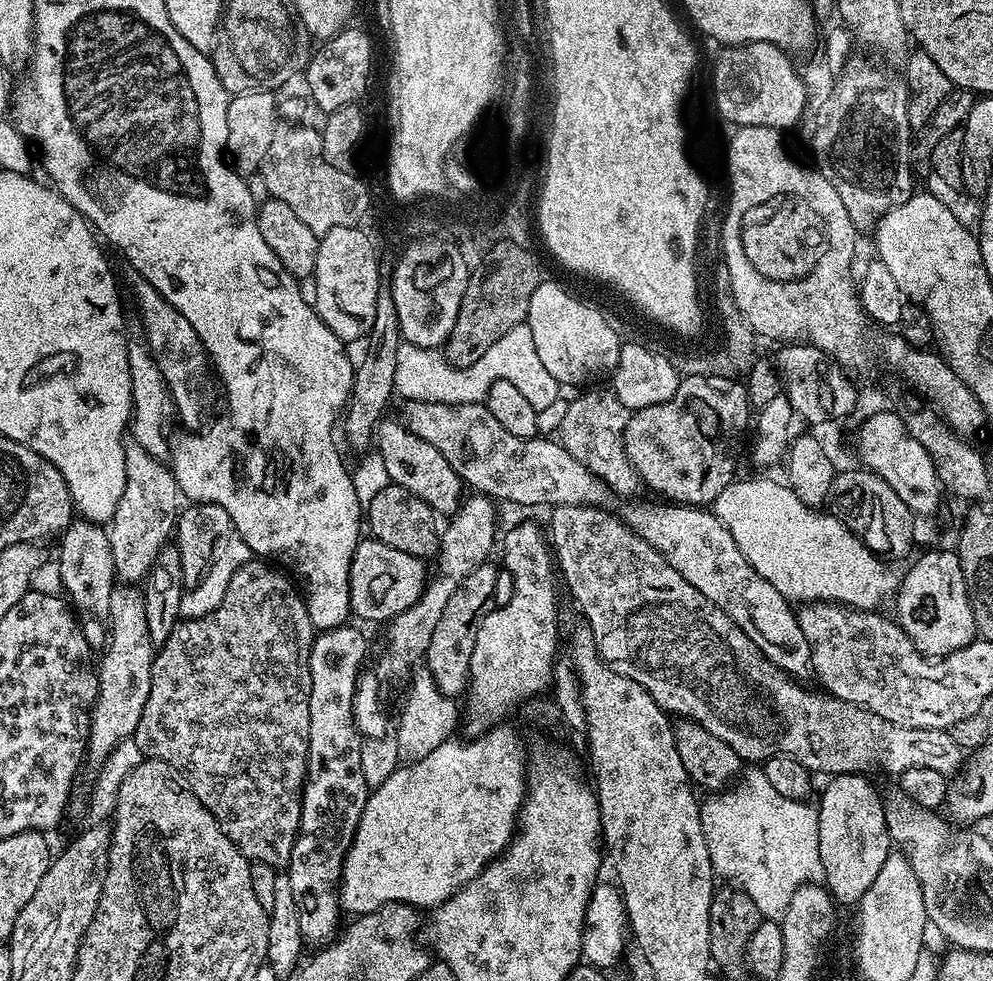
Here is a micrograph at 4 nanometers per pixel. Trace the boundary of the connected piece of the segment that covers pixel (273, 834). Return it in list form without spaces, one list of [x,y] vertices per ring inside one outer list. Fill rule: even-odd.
[[[253,558],[242,565],[234,574],[234,578],[230,578],[230,586],[226,586],[226,598],[222,598],[222,602],[214,611],[197,620],[181,619],[176,629],[170,634],[170,638],[166,638],[166,642],[159,645],[158,651],[152,658],[150,698],[146,698],[146,710],[142,710],[142,718],[138,718],[134,739],[141,757],[166,762],[176,771],[176,775],[187,784],[190,791],[198,798],[198,802],[202,802],[202,806],[210,810],[220,829],[228,835],[230,842],[234,842],[234,846],[238,846],[238,850],[249,862],[284,870],[288,867],[296,835],[300,832],[304,779],[308,773],[310,690],[312,689],[308,663],[312,653],[314,629],[310,622],[308,607],[304,604],[303,595],[298,591],[297,585],[283,571],[275,572],[268,564],[271,563]]]

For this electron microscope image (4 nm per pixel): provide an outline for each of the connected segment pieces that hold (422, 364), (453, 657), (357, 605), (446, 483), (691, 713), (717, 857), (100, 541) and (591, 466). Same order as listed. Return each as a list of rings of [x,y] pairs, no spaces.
[[[527,322],[507,331],[478,362],[463,370],[456,369],[443,351],[414,346],[407,342],[401,342],[398,346],[393,386],[395,395],[401,396],[401,401],[417,400],[423,404],[478,404],[487,401],[490,386],[494,386],[494,382],[499,380],[513,384],[525,396],[526,402],[534,406],[537,414],[554,409],[554,400],[562,396],[562,385],[550,374],[546,374],[546,366],[542,366],[542,361],[538,358],[538,350],[534,347],[534,334],[530,334]]]
[[[492,562],[478,566],[450,594],[450,602],[446,602],[446,611],[438,618],[438,626],[434,629],[434,638],[430,638],[430,646],[426,653],[426,671],[434,678],[434,686],[442,694],[460,698],[469,691],[470,658],[474,654],[474,642],[478,638],[478,626],[488,617],[494,607],[496,596],[496,568]]]
[[[375,538],[361,539],[351,564],[351,613],[370,622],[391,621],[421,597],[430,572],[421,557],[405,554]]]
[[[391,418],[381,420],[374,437],[374,448],[380,451],[380,464],[388,475],[387,479],[393,484],[410,490],[410,494],[422,498],[422,502],[430,505],[433,512],[455,513],[460,508],[462,497],[466,492],[464,481],[452,469],[450,462],[446,462],[443,454],[434,450],[434,446],[430,446],[430,442],[411,435],[408,425],[399,419],[396,420]]]
[[[561,504],[553,507],[550,521],[550,544],[554,549],[554,560],[558,565],[558,572],[563,583],[564,580],[568,583],[569,594],[576,599],[577,606],[584,611],[582,620],[583,623],[590,626],[590,630],[594,634],[594,642],[600,659],[610,666],[610,670],[638,682],[638,686],[647,690],[650,698],[654,698],[654,702],[658,702],[658,706],[665,712],[673,717],[693,720],[694,723],[700,724],[707,732],[714,734],[714,738],[726,742],[726,746],[730,746],[730,750],[734,750],[734,754],[738,754],[741,761],[744,762],[748,762],[748,760],[765,762],[772,756],[788,756],[808,768],[810,773],[828,772],[829,777],[848,773],[868,774],[871,768],[881,768],[882,771],[893,772],[893,774],[899,774],[911,768],[929,768],[938,770],[938,774],[949,778],[955,777],[961,771],[966,756],[958,746],[958,742],[954,742],[951,731],[942,728],[894,726],[894,722],[886,722],[886,718],[878,718],[878,714],[870,714],[870,710],[866,710],[862,706],[842,702],[838,697],[827,695],[820,690],[811,692],[810,689],[800,685],[803,683],[799,679],[789,678],[781,668],[774,666],[774,662],[766,659],[762,650],[758,650],[758,646],[754,646],[754,642],[750,642],[750,638],[746,638],[746,634],[723,610],[711,604],[698,590],[694,590],[694,586],[690,586],[690,582],[686,582],[686,578],[682,578],[682,574],[678,574],[678,570],[674,570],[674,566],[670,566],[670,562],[666,562],[666,558],[662,558],[662,554],[658,554],[658,550],[654,550],[646,541],[638,538],[638,534],[634,534],[619,515],[612,513],[611,516],[610,513],[611,511],[603,508],[587,508],[584,504],[582,506]]]
[[[763,770],[747,772],[739,777],[738,783],[731,790],[709,795],[709,800],[700,804],[700,821],[710,850],[713,873],[717,877],[725,876],[728,879],[725,881],[750,894],[761,917],[780,918],[788,910],[799,887],[819,881],[824,875],[819,856],[817,809],[813,805],[811,808],[808,802],[791,800],[778,794]]]
[[[76,518],[64,529],[58,543],[60,543],[58,561],[61,568],[63,591],[80,622],[80,629],[88,645],[93,650],[103,649],[108,642],[110,594],[114,587],[114,571],[108,533],[101,525],[94,524],[91,520]]]
[[[611,389],[583,391],[578,398],[568,401],[568,407],[563,409],[560,420],[560,436],[558,442],[567,450],[586,470],[590,470],[602,482],[606,482],[613,493],[631,497],[641,491],[642,481],[634,470],[630,458],[626,454],[624,445],[624,431],[628,425],[630,410],[622,406],[615,392]]]

